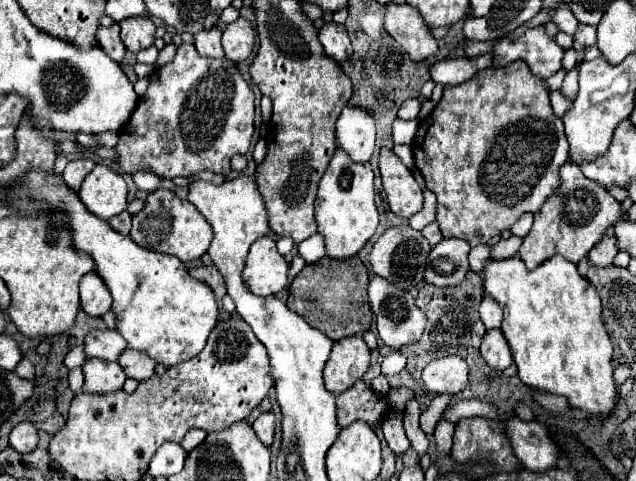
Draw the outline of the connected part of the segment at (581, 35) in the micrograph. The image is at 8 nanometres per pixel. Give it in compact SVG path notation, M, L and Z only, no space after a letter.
M579 24L577 32L575 32L575 44L573 44L573 48L575 48L577 54L579 54L579 62L583 60L583 48L593 46L595 42L597 42L597 28L595 28L595 26Z

